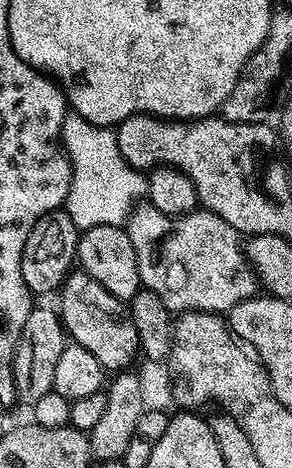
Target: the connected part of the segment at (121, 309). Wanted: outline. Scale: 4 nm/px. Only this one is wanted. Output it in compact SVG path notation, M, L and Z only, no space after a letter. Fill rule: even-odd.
M74 270L63 280L60 295L60 315L67 337L73 343L84 346L84 350L88 350L92 358L101 362L103 369L110 371L111 368L111 373L117 374L129 369L134 359L139 359L138 335L129 307L108 290L104 290L100 282L92 279L87 272Z

